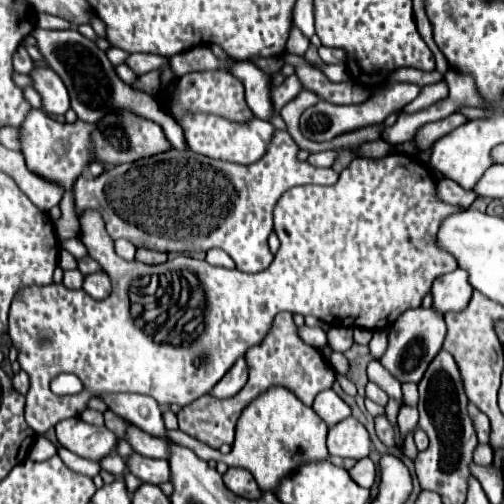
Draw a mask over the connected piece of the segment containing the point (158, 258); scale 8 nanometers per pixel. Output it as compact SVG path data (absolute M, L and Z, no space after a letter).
M137 249L135 259L141 261L141 263L157 265L157 263L165 263L167 261L167 255L165 253L159 253L159 251L151 251L151 249Z

